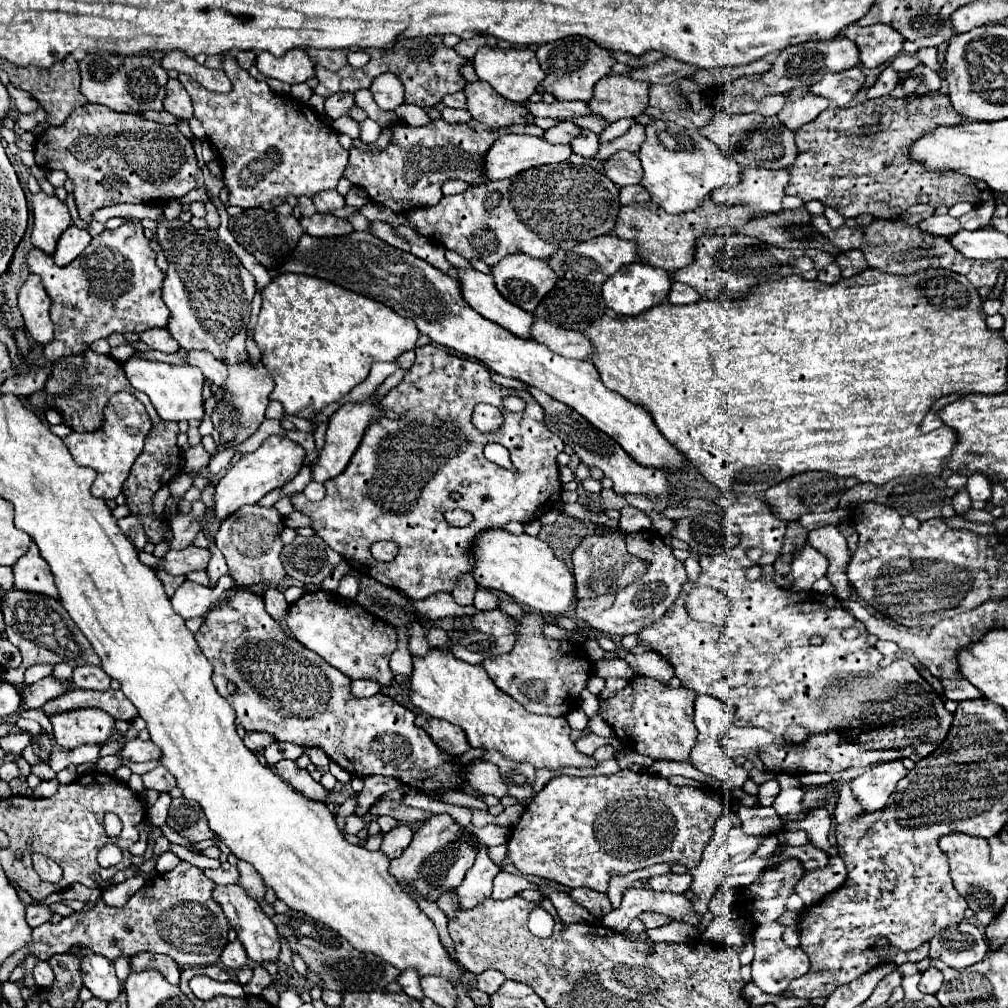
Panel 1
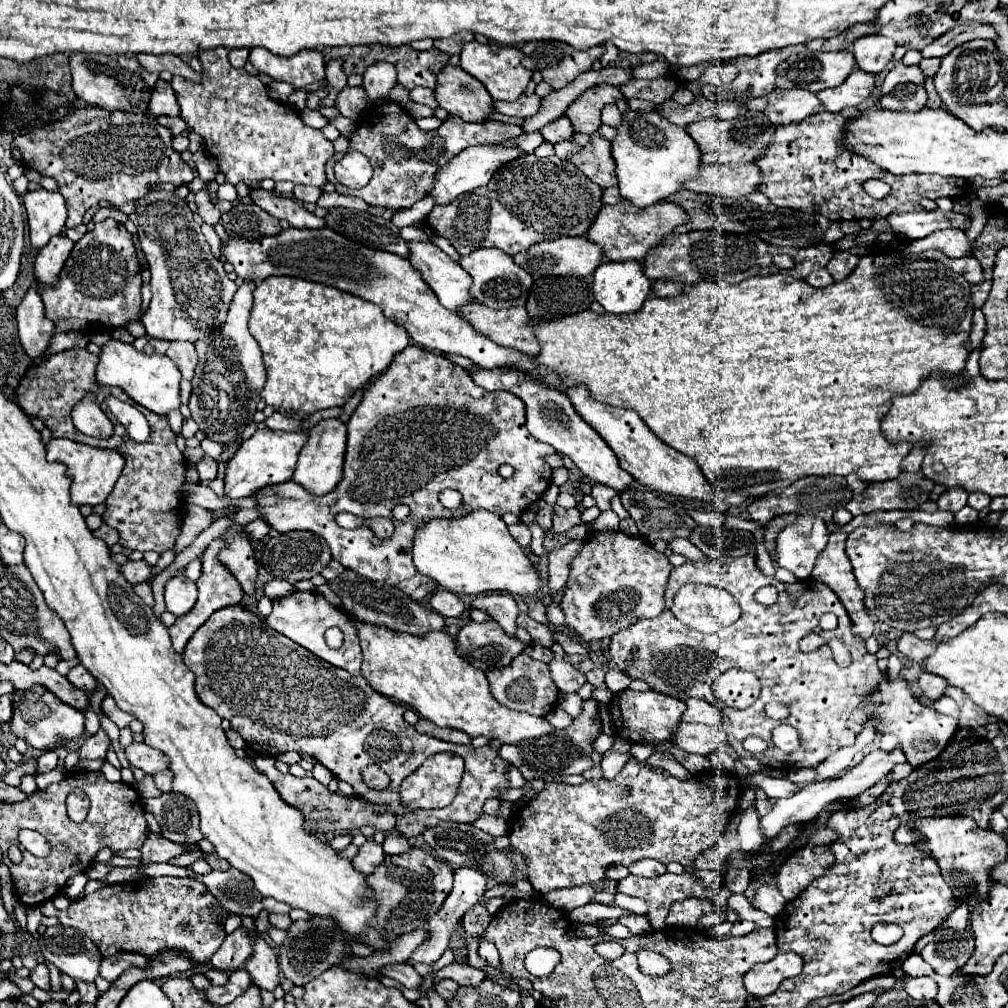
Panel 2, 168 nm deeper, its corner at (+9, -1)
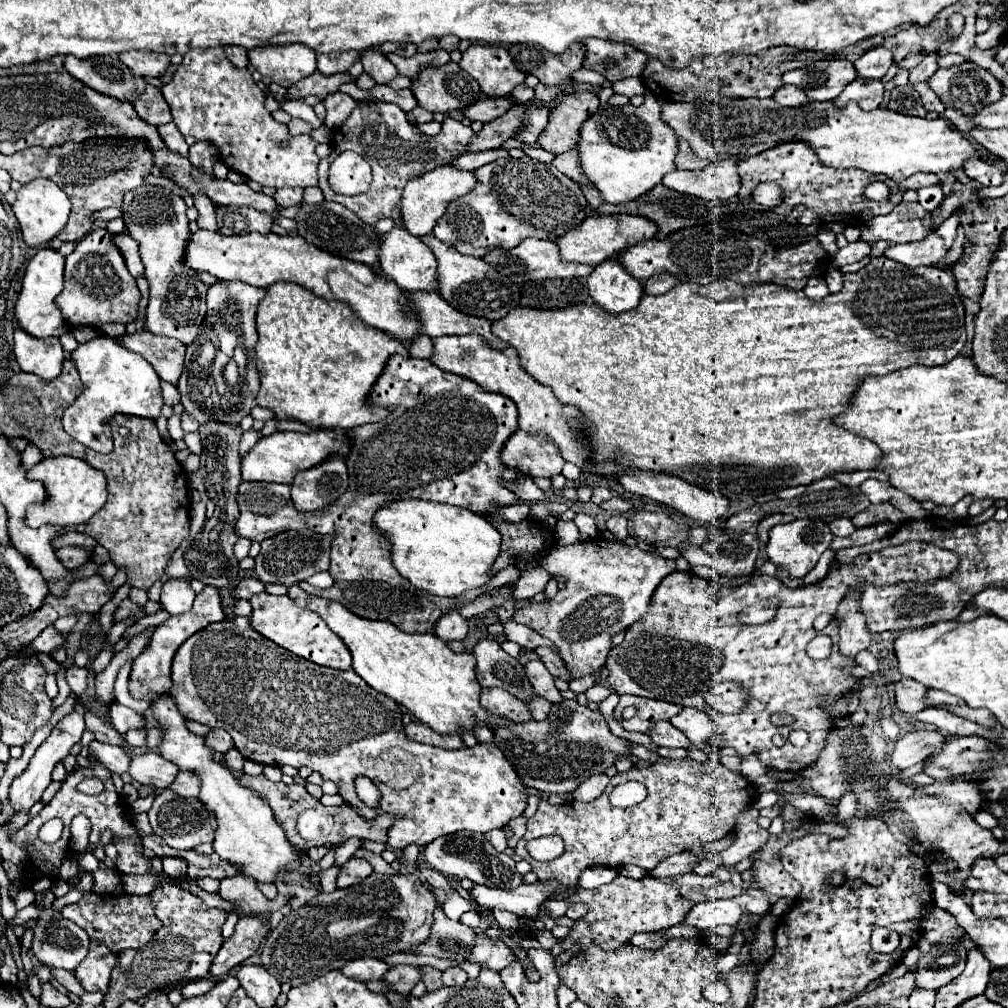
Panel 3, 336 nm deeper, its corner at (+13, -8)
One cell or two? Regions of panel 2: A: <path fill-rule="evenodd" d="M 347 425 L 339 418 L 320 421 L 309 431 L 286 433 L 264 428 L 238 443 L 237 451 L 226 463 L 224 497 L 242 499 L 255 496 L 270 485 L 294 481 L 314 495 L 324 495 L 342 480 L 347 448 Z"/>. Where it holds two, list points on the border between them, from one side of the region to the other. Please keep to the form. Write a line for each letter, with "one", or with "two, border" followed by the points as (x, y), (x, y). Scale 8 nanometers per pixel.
A: two, border (307, 431), (307, 438), (297, 456), (291, 480)

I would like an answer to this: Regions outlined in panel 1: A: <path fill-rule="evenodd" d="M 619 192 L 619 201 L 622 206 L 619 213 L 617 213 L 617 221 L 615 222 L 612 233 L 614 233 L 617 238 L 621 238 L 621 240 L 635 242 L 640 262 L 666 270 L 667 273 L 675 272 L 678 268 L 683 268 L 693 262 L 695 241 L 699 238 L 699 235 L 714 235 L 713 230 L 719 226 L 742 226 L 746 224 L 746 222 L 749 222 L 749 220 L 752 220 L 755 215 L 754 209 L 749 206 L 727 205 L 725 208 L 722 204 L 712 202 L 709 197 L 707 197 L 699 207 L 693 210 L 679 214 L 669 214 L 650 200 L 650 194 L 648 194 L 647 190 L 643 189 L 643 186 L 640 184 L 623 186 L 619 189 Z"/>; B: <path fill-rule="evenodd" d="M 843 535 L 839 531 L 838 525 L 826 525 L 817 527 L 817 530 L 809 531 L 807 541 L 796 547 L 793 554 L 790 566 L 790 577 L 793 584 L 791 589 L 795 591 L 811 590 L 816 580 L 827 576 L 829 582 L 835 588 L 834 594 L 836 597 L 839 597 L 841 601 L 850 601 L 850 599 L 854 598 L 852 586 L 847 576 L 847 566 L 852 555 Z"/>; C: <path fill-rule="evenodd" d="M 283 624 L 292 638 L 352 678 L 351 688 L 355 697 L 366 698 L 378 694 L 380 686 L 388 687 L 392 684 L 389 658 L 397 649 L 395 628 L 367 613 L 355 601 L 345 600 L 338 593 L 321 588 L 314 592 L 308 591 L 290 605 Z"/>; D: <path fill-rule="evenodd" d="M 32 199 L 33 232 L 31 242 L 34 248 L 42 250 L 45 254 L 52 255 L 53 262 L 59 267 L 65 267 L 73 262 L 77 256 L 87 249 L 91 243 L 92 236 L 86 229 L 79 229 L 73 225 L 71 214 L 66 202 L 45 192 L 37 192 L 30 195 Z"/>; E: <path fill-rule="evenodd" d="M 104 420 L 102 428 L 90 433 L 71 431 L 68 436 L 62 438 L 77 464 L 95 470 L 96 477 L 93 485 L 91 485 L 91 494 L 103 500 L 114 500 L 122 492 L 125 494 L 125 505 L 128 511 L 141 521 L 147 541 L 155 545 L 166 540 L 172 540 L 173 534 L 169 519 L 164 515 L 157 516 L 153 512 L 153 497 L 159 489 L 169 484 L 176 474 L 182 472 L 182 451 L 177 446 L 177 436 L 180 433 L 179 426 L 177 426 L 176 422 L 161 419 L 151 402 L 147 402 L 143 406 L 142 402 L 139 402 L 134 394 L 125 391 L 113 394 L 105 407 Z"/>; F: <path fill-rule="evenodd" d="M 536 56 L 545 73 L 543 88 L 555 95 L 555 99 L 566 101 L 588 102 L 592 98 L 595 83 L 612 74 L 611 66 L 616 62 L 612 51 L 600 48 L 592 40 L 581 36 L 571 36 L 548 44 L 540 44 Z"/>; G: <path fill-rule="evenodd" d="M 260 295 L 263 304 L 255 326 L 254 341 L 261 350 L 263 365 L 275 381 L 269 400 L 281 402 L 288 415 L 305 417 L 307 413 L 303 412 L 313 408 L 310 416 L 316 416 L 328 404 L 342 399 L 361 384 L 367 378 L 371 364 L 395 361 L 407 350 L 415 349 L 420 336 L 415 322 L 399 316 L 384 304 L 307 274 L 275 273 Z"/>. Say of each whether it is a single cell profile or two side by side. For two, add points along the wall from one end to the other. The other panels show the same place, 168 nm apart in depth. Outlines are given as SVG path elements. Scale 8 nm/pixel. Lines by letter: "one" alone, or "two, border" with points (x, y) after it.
A: two, border (649, 200), (635, 202), (622, 205)
B: two, border (808, 540), (827, 560), (826, 575)
C: two, border (352, 680), (357, 678), (374, 679), (380, 685)
D: two, border (72, 225), (56, 240), (56, 246), (52, 255)
E: two, border (145, 406), (152, 429), (143, 440), (143, 447), (122, 483), (122, 491)
F: one
G: one

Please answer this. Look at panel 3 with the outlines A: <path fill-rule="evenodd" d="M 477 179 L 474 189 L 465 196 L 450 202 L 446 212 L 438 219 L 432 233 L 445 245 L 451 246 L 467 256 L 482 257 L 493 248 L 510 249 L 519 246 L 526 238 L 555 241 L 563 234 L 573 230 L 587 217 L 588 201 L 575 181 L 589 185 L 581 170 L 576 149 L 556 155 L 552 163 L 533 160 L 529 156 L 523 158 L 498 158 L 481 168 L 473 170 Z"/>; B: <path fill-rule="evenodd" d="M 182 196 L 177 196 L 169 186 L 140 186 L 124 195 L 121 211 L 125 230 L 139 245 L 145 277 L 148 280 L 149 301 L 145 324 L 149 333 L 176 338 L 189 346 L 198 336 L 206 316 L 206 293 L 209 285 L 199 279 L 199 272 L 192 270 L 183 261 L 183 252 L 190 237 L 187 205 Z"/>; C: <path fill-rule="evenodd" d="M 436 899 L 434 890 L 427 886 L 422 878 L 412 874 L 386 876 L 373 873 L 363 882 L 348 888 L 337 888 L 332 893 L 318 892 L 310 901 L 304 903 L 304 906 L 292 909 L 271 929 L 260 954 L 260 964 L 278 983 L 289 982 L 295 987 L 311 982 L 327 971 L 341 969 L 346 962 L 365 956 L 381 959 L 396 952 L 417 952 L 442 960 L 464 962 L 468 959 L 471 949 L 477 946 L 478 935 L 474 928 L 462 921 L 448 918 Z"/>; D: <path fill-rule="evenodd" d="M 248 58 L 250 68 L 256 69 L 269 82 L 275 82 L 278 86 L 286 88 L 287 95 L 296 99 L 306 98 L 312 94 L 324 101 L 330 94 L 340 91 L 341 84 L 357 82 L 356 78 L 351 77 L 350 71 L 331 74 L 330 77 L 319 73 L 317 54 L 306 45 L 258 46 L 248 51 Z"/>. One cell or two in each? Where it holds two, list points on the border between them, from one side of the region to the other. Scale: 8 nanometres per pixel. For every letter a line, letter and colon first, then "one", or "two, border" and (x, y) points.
A: two, border (550, 163), (562, 172), (574, 181)
B: one
C: two, border (438, 906), (432, 913), (432, 925), (429, 936), (417, 951)
D: two, border (316, 69), (301, 78), (287, 89)

